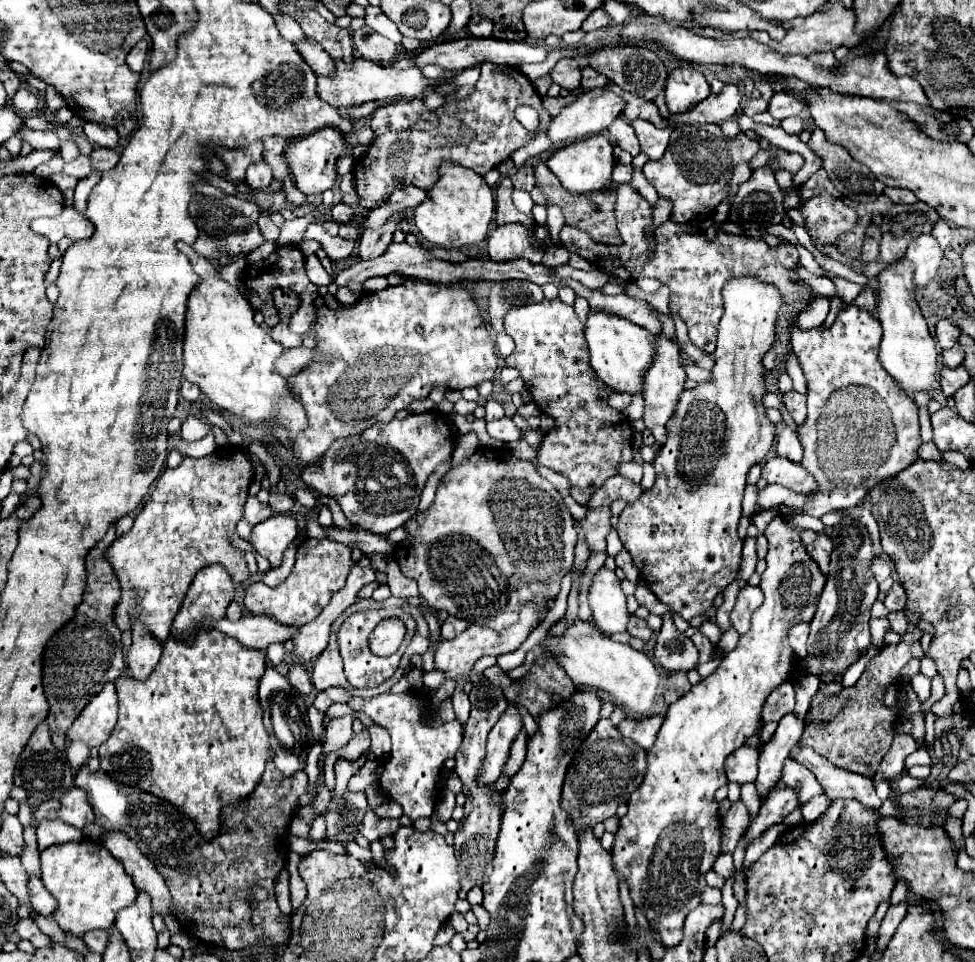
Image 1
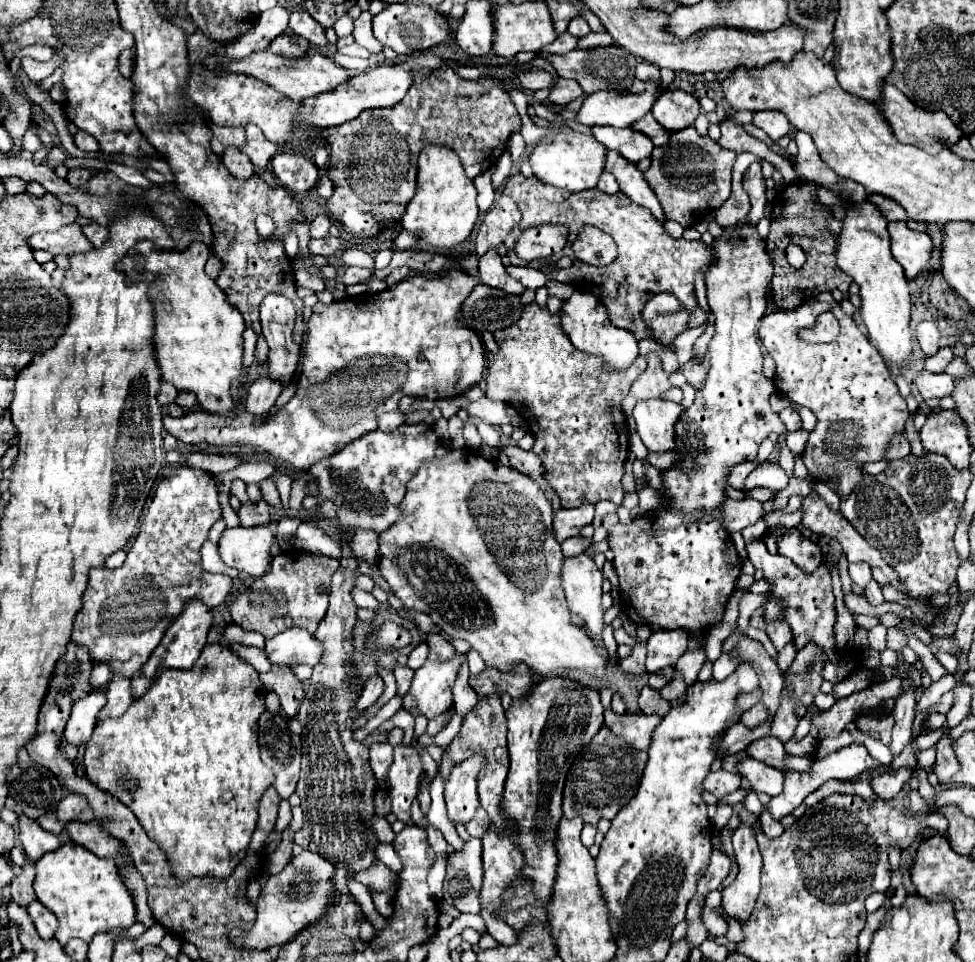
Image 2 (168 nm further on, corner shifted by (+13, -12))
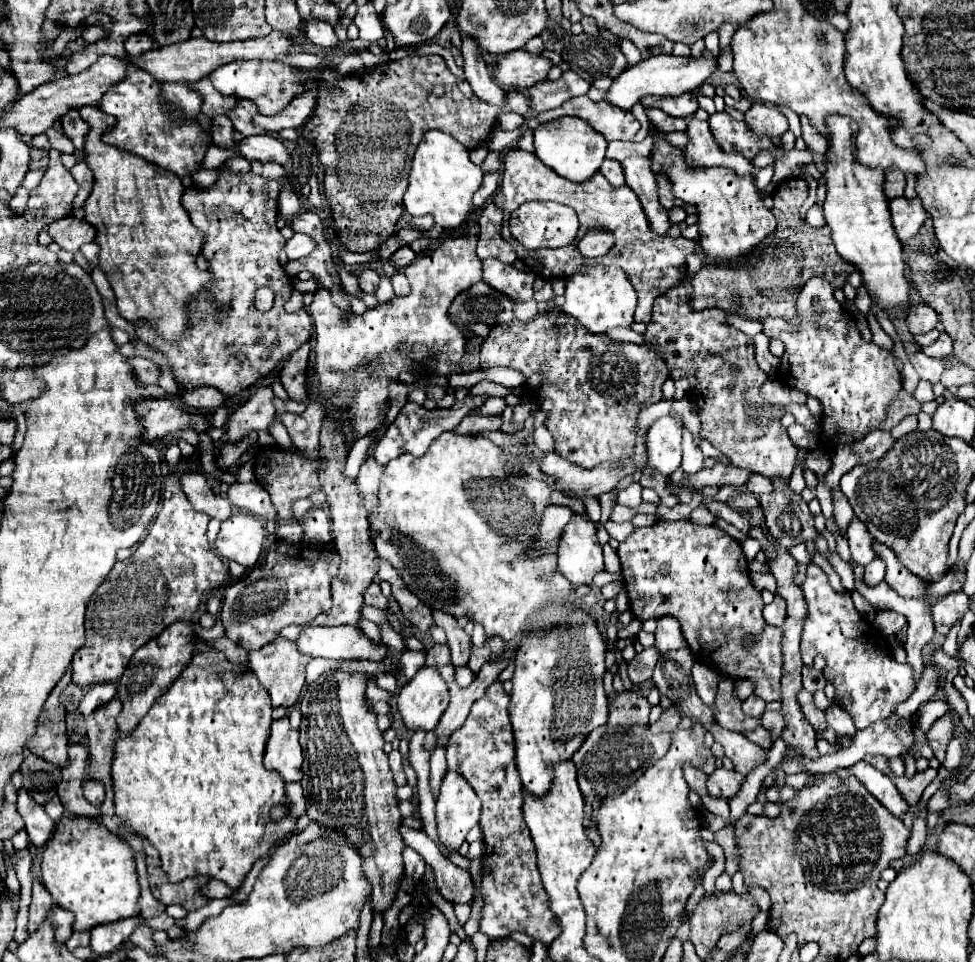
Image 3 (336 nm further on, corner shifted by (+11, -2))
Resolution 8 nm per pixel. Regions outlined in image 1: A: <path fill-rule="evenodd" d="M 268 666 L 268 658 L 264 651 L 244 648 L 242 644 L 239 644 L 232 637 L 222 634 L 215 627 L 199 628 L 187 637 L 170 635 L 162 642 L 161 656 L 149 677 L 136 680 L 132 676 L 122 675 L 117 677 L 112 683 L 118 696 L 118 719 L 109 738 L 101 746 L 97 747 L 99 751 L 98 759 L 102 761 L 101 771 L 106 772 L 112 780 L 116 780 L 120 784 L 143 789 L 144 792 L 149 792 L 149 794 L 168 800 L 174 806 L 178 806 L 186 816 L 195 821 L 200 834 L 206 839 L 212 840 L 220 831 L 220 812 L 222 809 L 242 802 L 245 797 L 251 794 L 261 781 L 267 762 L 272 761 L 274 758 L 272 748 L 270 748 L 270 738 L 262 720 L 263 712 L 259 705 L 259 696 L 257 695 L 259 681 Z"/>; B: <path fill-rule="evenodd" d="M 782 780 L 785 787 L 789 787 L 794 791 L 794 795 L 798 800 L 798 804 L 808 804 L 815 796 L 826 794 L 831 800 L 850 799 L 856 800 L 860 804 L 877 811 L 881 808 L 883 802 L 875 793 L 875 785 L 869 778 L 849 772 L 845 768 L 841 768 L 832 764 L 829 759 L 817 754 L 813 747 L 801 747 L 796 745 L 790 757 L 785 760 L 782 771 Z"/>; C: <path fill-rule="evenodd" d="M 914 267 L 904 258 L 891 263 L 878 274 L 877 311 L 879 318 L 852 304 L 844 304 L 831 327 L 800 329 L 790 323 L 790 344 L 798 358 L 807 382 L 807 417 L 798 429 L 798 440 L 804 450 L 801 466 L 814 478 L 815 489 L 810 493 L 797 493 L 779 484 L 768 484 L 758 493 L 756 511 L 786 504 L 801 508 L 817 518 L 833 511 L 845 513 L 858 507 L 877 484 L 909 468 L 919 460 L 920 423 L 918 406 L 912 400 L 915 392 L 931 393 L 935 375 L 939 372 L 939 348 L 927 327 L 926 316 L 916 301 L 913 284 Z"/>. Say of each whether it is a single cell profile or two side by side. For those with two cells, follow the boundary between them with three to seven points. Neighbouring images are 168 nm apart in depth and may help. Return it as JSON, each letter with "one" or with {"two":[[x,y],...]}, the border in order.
{"A":"one","B":{"two":[[789,757],[804,765],[812,773],[822,787],[823,792]]},"C":{"two":[[878,318],[881,326],[881,337],[877,354],[878,361],[893,381],[910,396]]}}

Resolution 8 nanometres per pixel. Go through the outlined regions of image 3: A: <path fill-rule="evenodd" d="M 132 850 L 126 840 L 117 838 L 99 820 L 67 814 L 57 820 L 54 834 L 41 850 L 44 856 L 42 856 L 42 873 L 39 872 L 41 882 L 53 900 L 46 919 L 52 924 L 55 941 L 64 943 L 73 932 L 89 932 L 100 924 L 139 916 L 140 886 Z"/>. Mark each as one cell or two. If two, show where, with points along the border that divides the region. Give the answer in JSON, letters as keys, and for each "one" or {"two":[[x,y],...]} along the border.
{"A":{"two":[[53,905],[60,905],[73,914],[71,926],[73,931]]}}

